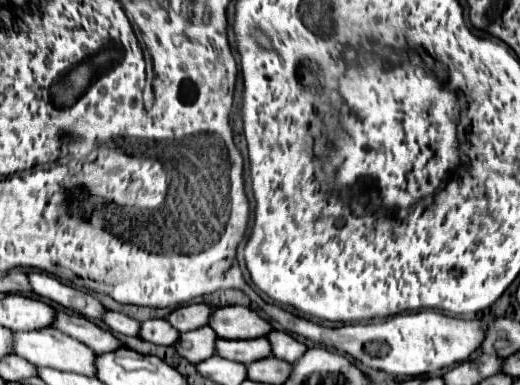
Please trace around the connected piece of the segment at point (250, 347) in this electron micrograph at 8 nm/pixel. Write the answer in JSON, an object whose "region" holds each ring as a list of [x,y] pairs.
{"region":[[[253,338],[253,340],[217,340],[217,354],[227,360],[251,364],[269,358],[273,352],[271,342],[267,338]]]}

